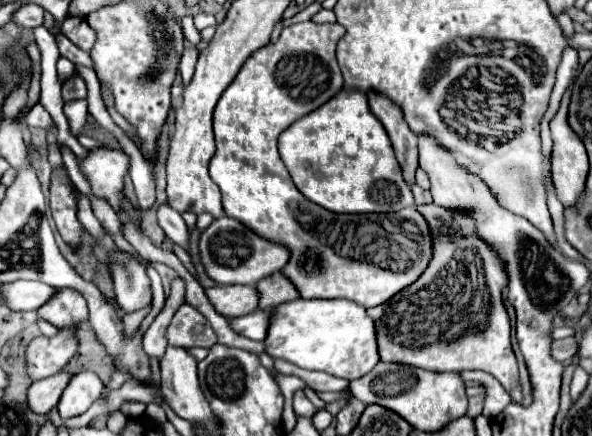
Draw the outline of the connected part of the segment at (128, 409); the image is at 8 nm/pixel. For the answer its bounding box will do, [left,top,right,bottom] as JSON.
[120,403,146,419]

